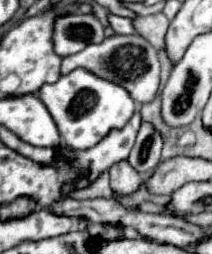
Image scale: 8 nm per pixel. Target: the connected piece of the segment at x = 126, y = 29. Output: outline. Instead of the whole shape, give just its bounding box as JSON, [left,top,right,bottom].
[109,16,135,34]

